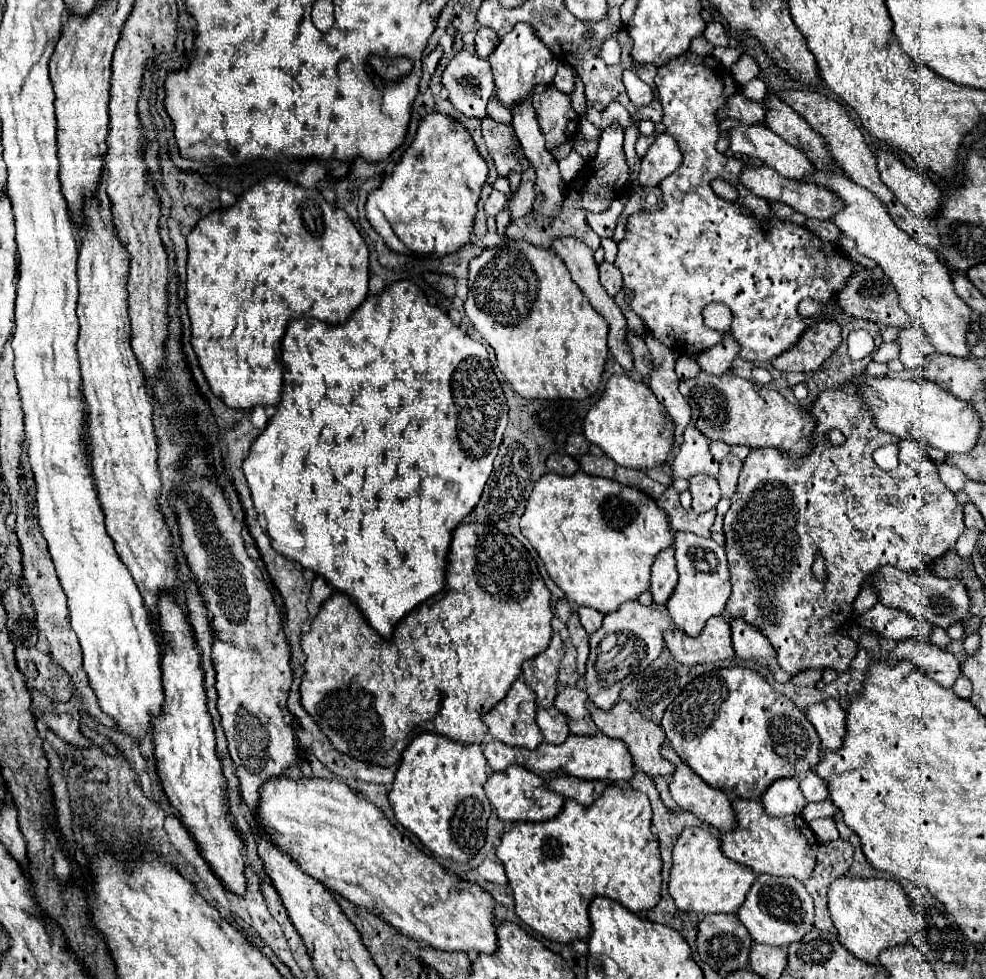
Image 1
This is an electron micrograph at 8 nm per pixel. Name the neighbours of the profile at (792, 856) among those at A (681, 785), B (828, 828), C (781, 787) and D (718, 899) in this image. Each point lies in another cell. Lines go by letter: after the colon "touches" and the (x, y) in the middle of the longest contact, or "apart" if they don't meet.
A: touches (734, 817)
B: touches (813, 832)
C: touches (775, 816)
D: touches (734, 860)

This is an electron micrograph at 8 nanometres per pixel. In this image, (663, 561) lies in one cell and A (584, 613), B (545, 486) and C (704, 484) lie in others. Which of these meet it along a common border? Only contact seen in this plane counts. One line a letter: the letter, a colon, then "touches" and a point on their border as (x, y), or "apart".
A: apart
B: touches (653, 563)
C: apart

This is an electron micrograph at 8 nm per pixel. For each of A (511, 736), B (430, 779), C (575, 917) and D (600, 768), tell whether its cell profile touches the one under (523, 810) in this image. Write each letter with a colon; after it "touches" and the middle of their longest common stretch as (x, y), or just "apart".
A: apart
B: touches (485, 793)
C: touches (542, 820)
D: touches (521, 766)

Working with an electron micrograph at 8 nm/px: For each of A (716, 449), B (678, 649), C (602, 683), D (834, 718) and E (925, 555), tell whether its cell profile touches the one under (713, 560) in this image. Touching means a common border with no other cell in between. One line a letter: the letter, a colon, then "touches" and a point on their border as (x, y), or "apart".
A: apart
B: touches (701, 629)
C: touches (669, 616)
D: apart
E: touches (730, 579)

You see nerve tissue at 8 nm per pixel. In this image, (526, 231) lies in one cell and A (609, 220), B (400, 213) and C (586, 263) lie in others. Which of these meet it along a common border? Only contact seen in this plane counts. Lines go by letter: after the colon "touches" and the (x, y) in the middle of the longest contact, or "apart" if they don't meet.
A: touches (600, 212)
B: apart
C: touches (574, 237)

